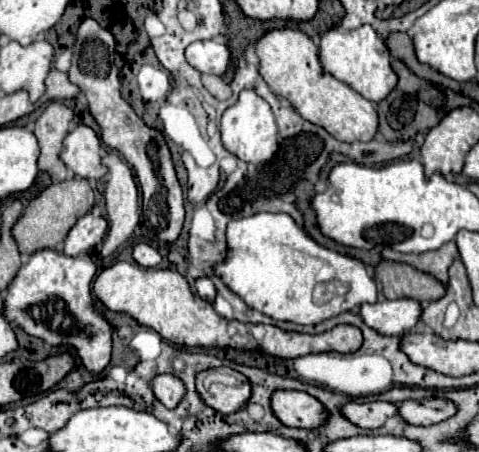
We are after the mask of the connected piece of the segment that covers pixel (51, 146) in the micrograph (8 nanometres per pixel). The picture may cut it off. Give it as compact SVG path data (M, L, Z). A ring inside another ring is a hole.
M51 102L35 122L33 134L37 136L41 148L37 166L39 170L47 172L53 182L63 182L67 176L67 166L59 160L59 152L71 120L73 112L65 104Z

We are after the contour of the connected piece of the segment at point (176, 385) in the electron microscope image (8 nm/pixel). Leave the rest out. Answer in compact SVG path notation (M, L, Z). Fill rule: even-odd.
M159 374L151 380L151 390L155 394L155 398L167 406L167 408L175 408L179 404L179 400L185 394L185 386L179 378L175 378L173 374Z

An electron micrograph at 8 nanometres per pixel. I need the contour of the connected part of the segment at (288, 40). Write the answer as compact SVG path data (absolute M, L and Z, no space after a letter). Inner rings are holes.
M295 28L269 30L255 42L255 52L259 58L259 72L263 80L275 94L287 98L305 120L325 128L341 142L373 140L379 124L375 106L345 82L323 72L323 66L317 58L317 46L307 34Z

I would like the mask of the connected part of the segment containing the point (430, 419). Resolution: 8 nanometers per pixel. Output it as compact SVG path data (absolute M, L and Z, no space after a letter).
M423 398L423 400L405 400L399 404L399 416L415 426L431 426L451 418L457 412L457 406L451 400L443 398Z

